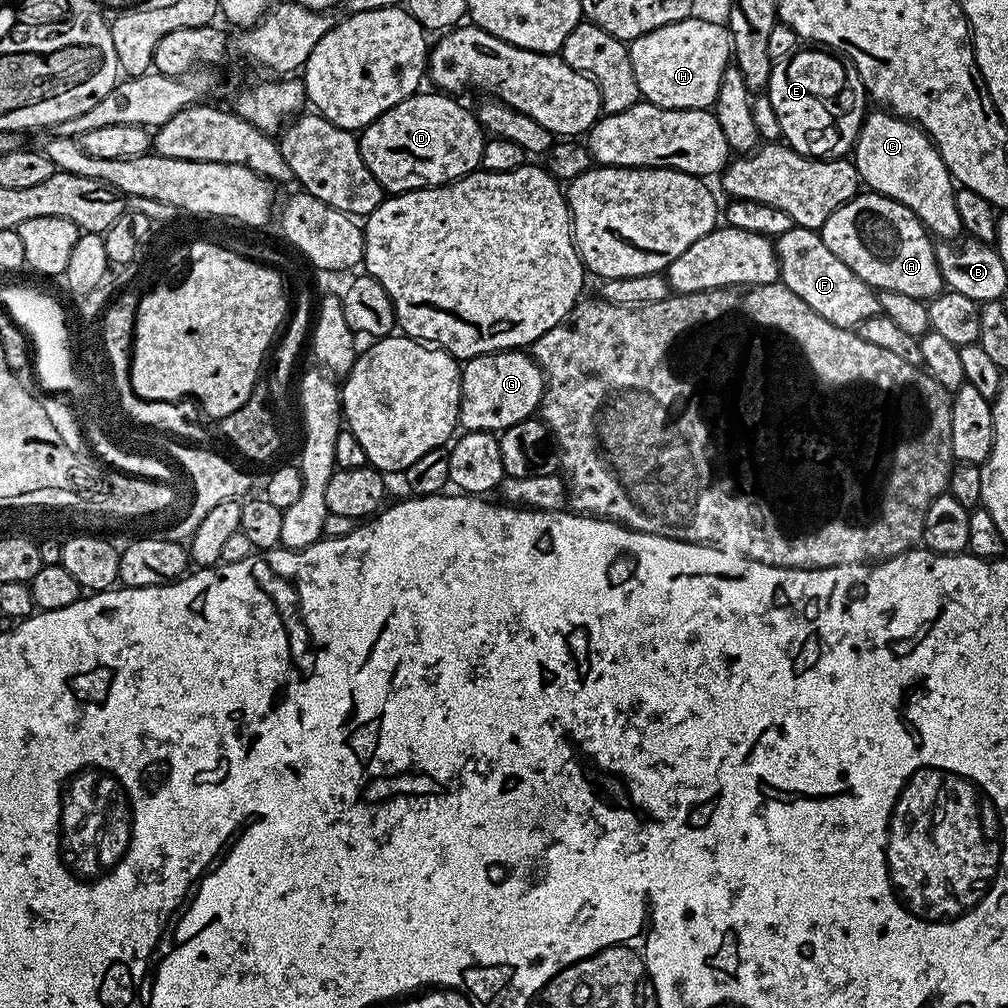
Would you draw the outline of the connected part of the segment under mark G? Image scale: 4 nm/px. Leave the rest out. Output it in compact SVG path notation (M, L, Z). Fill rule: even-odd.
M505 350L487 352L484 356L476 356L472 360L463 361L460 370L460 419L459 427L464 432L506 431L510 426L529 419L539 409L540 400L544 397L544 371L536 361L524 350Z

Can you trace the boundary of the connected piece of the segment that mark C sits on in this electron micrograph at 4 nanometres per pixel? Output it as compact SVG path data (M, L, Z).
M887 110L876 111L880 112L869 111L865 115L864 124L860 127L860 133L856 139L854 163L861 181L871 191L877 192L879 196L889 196L902 202L902 206L909 208L933 237L944 242L955 241L962 232L958 218L958 206L956 205L957 185L948 172L946 162L942 162L942 158L935 146L932 145L930 137L921 128L916 127L911 120L903 120L901 116L893 116Z

